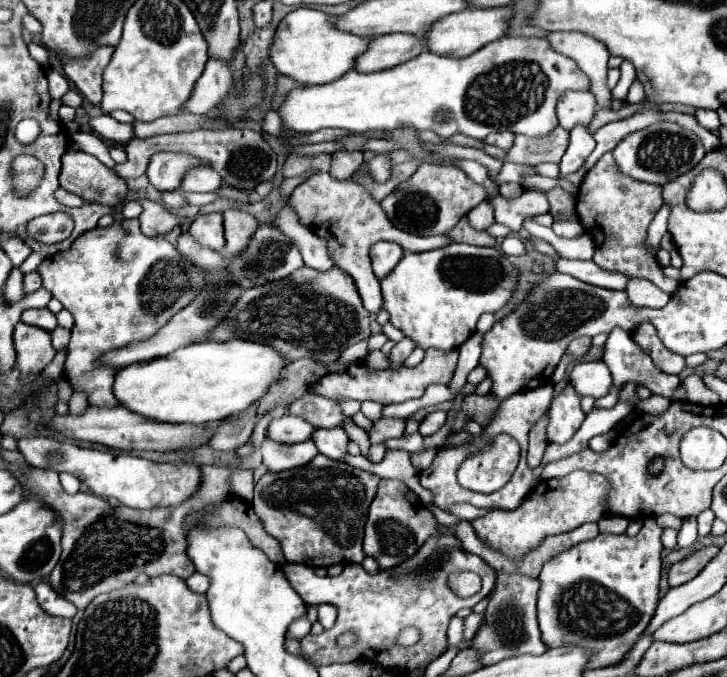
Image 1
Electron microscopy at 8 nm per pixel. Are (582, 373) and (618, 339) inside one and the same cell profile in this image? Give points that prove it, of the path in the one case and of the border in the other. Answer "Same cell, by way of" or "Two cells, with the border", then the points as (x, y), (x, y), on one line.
Two cells, with the border (595, 400), (604, 398), (607, 394), (612, 393), (613, 377), (609, 367), (602, 359)

